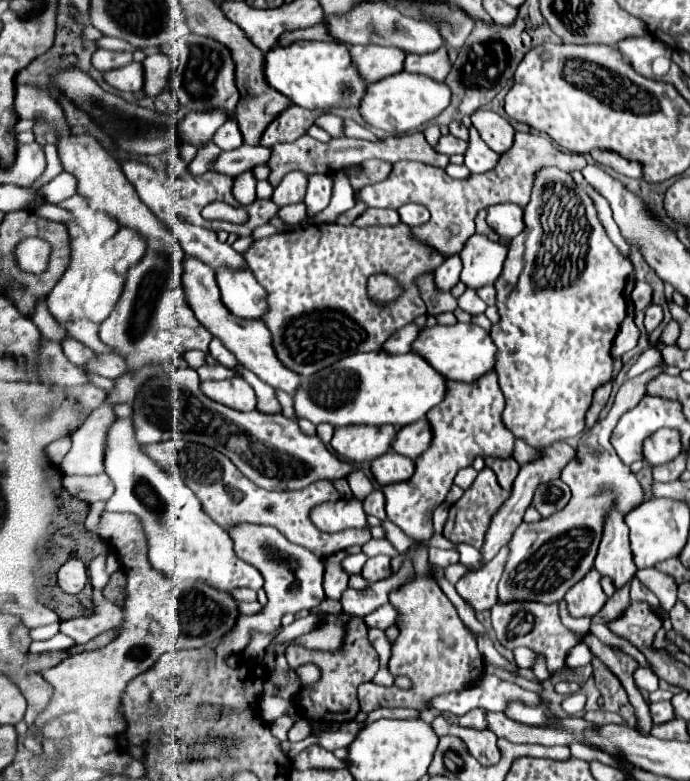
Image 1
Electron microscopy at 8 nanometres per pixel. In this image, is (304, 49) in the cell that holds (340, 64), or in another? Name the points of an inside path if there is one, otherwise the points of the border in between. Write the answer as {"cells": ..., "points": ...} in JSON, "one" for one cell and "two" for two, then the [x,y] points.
{"cells":"one","points":[[320,64]]}

